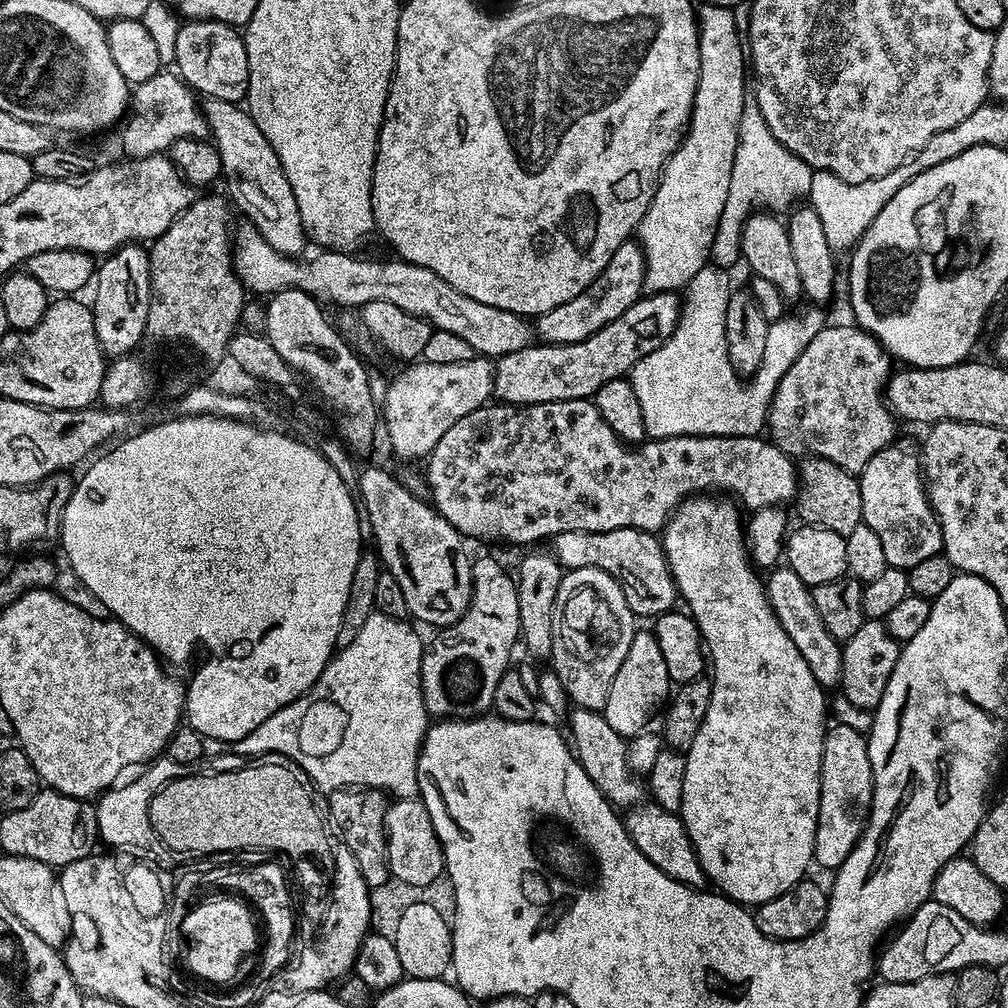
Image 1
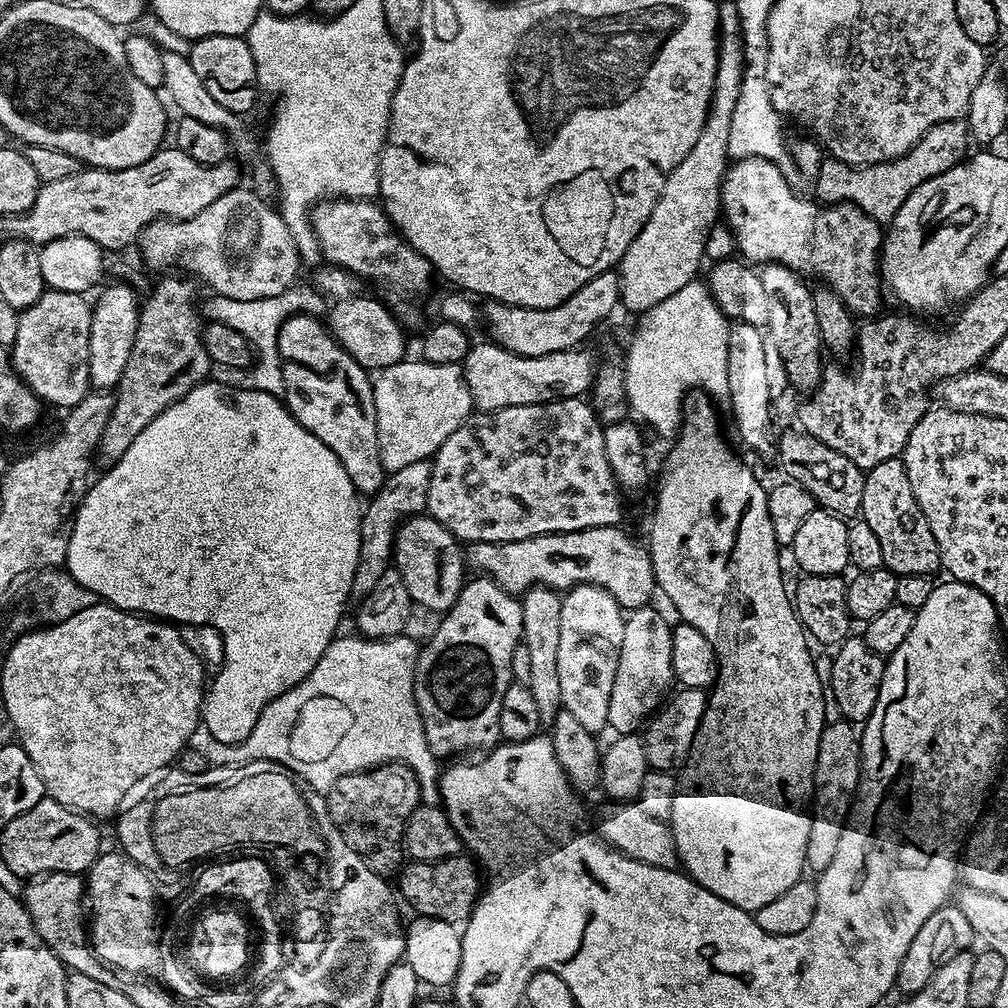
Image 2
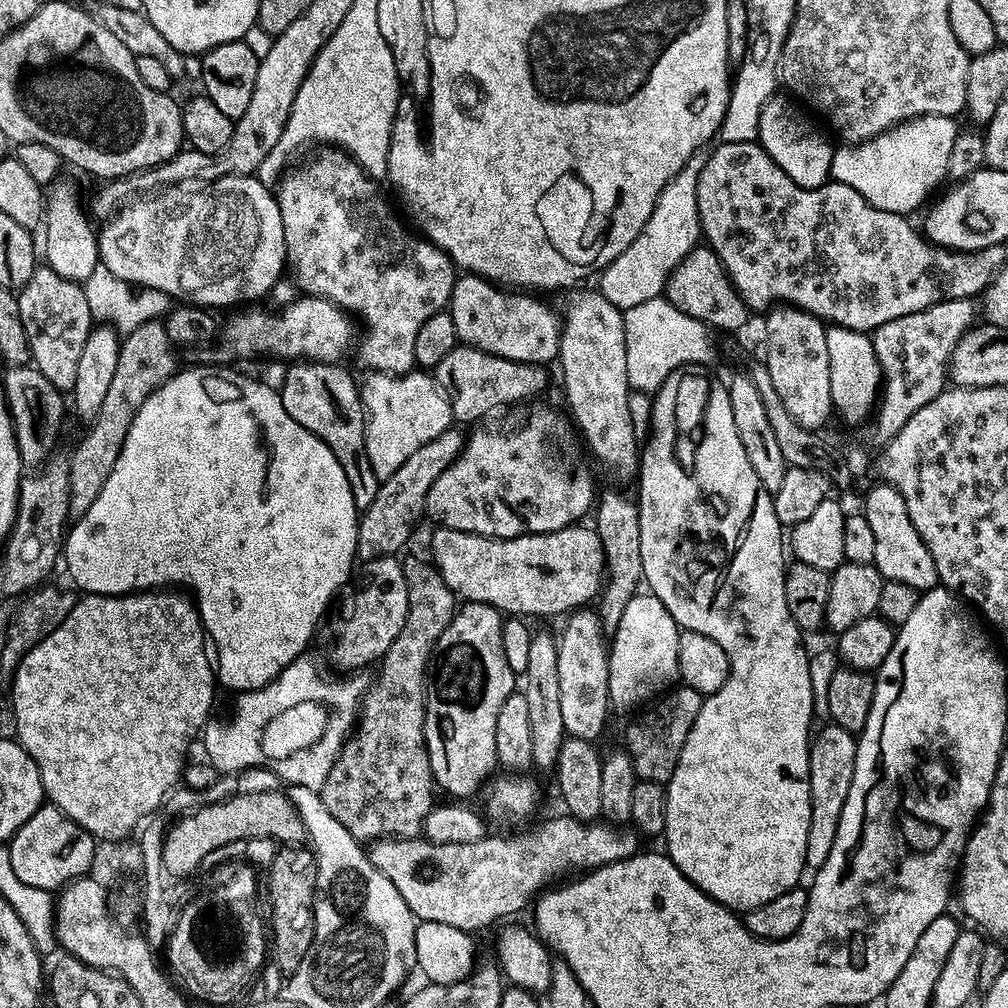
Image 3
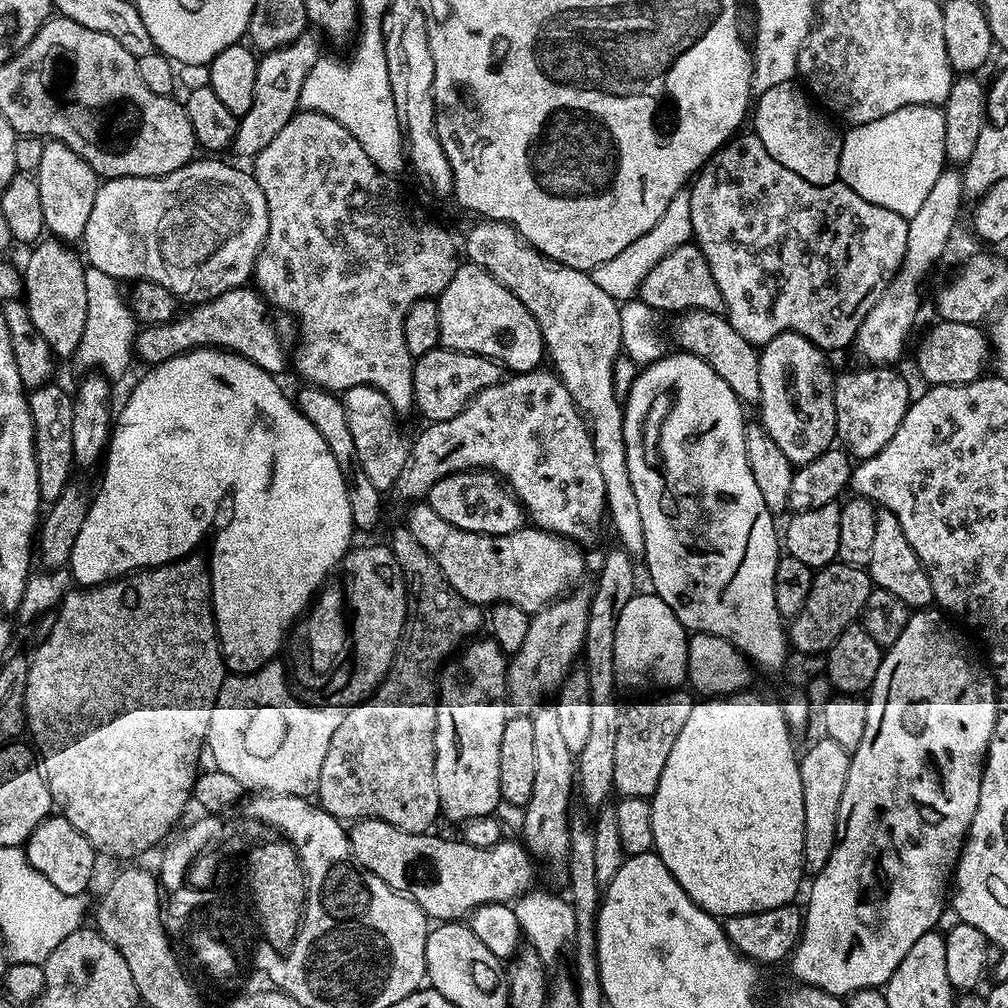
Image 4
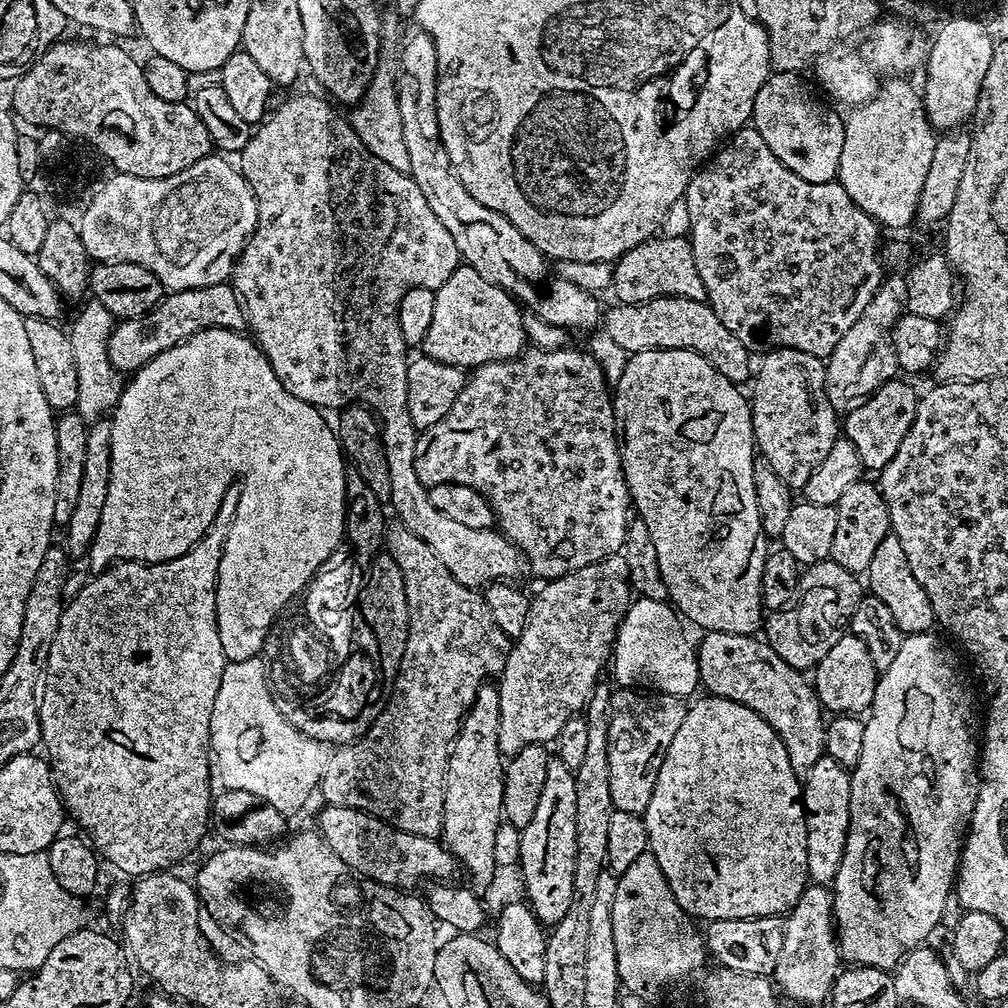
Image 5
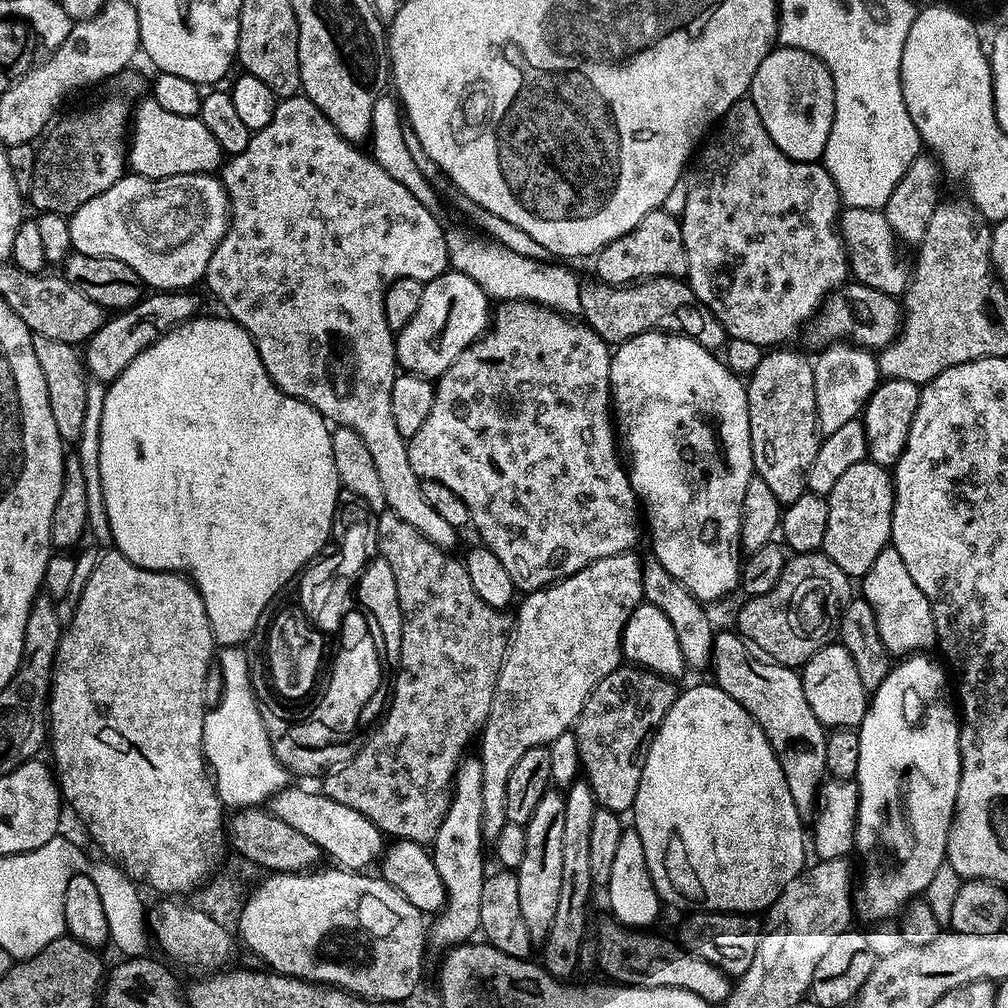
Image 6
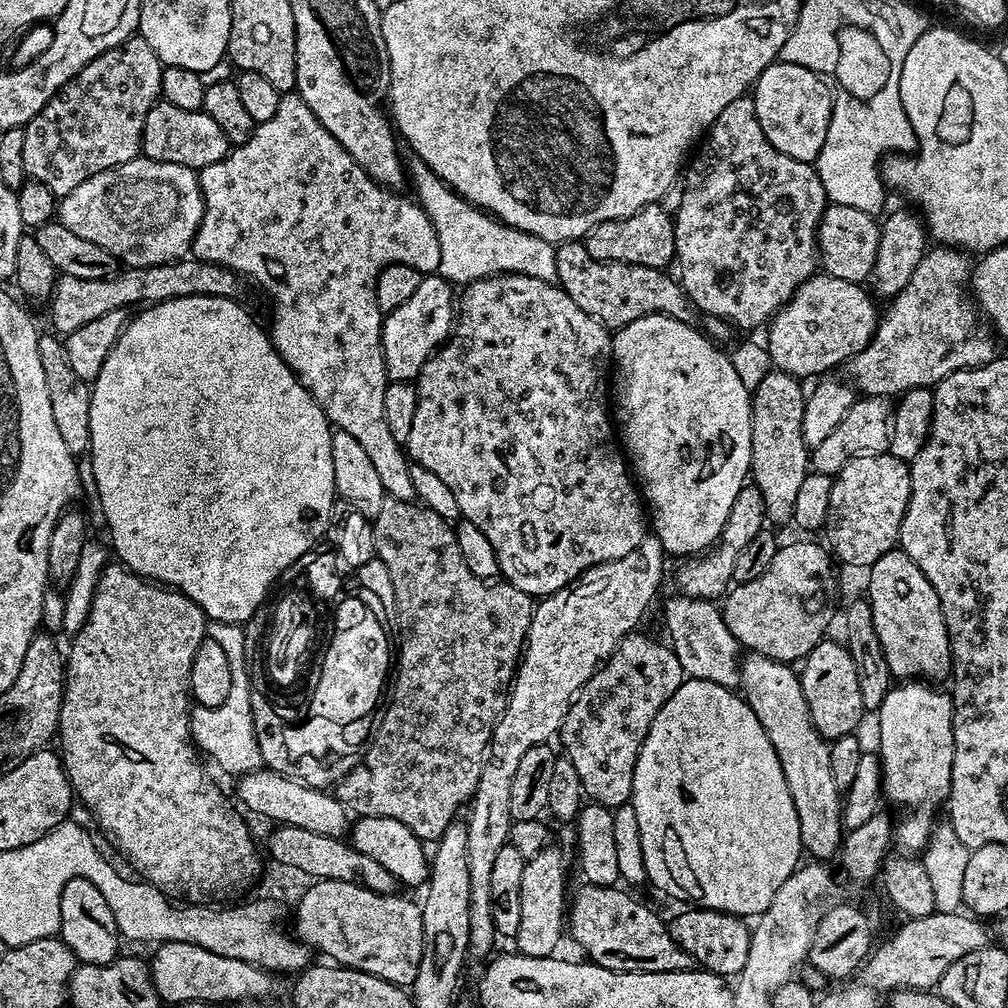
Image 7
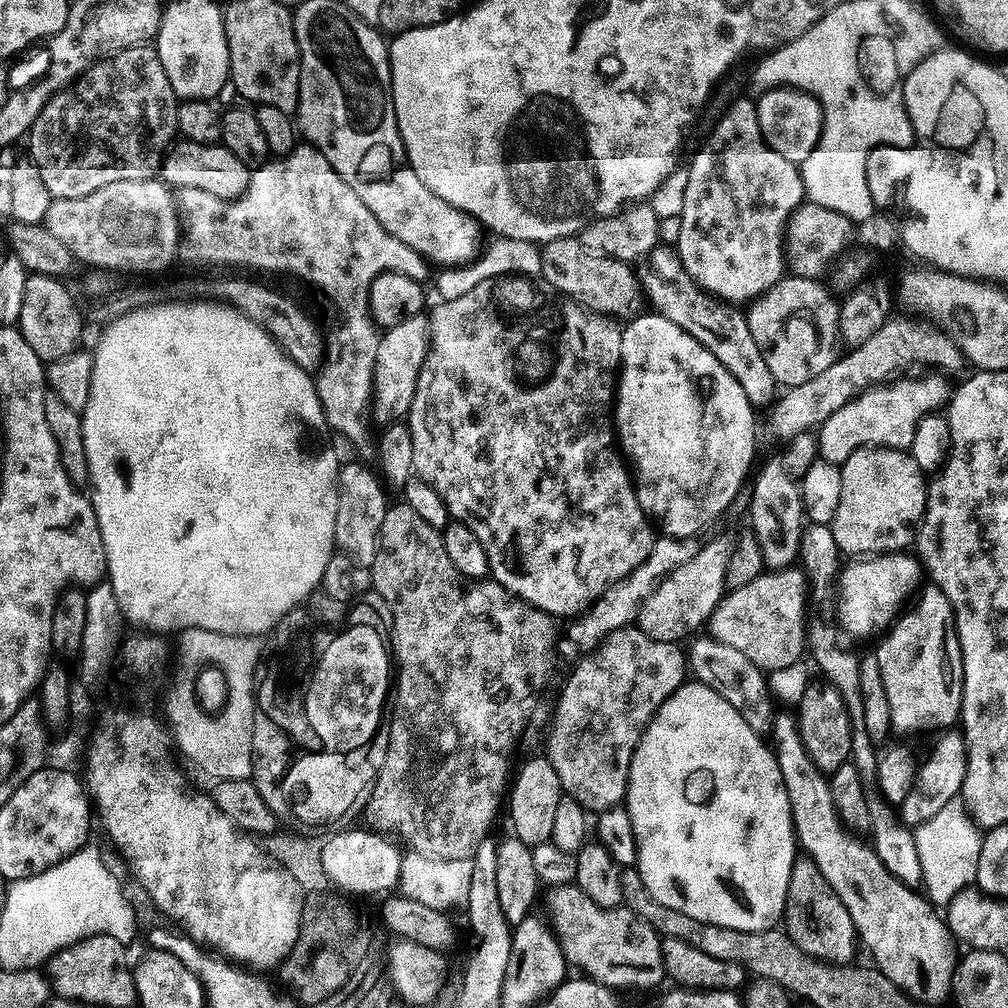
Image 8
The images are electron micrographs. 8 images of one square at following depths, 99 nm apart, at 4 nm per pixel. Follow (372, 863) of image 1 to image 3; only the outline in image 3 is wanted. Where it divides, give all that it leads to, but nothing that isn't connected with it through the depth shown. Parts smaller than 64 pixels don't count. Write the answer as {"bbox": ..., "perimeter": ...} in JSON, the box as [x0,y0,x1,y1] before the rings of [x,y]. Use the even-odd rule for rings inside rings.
{"bbox":[319,556,458,842],"perimeter":[[[407,556],[402,560],[408,591],[406,622],[398,638],[390,642],[390,650],[386,650],[386,654],[379,661],[380,674],[376,680],[374,678],[369,683],[368,691],[364,693],[357,726],[352,736],[345,741],[334,766],[324,776],[323,786],[319,790],[328,811],[334,814],[334,818],[337,818],[346,830],[350,830],[352,837],[361,842],[384,837],[417,837],[423,831],[427,814],[433,809],[436,800],[432,796],[436,788],[435,780],[424,742],[424,678],[428,670],[428,660],[432,657],[442,630],[446,630],[446,626],[450,626],[450,622],[456,617],[458,597],[450,590],[450,586],[446,586],[435,563],[427,559],[419,560],[416,556]]]}

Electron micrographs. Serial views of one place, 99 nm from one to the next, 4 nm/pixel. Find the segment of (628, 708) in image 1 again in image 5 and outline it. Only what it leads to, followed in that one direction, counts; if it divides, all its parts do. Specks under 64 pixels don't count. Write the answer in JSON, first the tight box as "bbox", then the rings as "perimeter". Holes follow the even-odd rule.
{"bbox":[610,599,701,698],"perimeter":[[[633,599],[628,605],[628,613],[616,632],[616,643],[610,657],[610,672],[616,675],[616,680],[624,688],[653,688],[653,693],[664,698],[688,698],[693,695],[695,688],[701,687],[700,675],[698,674],[698,662],[696,661],[696,648],[688,641],[684,633],[681,617],[671,603],[662,600]]]}

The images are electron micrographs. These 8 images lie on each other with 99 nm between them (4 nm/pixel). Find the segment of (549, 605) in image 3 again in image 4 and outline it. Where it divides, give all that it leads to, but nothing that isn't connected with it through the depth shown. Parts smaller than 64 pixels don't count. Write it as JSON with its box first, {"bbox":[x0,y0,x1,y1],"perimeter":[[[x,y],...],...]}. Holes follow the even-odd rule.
{"bbox":[406,502,584,614],"perimeter":[[[416,502],[408,512],[406,527],[414,538],[418,538],[418,546],[438,562],[442,574],[447,578],[450,587],[462,598],[472,604],[491,606],[493,604],[513,604],[523,612],[535,614],[540,609],[560,599],[569,590],[575,589],[584,572],[584,556],[573,541],[563,536],[554,536],[550,532],[542,532],[535,526],[525,526],[505,536],[487,536],[477,532],[467,532],[458,526],[450,526],[446,518],[438,518],[427,502]]]}

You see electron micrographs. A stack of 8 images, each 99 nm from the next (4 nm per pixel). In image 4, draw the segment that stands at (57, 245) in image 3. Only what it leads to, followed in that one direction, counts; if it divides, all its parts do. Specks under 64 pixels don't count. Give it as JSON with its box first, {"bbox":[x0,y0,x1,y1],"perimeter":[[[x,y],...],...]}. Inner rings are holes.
{"bbox":[34,140,102,242],"perimeter":[[[48,140],[42,150],[42,166],[34,174],[38,195],[42,198],[44,227],[61,242],[83,241],[86,222],[102,180],[93,168],[61,140]]]}

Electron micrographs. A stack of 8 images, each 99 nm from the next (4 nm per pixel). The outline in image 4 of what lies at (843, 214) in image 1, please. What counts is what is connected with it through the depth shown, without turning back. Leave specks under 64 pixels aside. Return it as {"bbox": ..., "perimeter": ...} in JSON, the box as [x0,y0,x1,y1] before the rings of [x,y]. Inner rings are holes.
{"bbox":[839,104,946,218],"perimeter":[[[911,104],[908,108],[899,108],[890,114],[886,114],[882,118],[878,118],[874,122],[866,122],[858,124],[847,129],[842,136],[840,146],[840,175],[839,179],[843,183],[850,186],[850,190],[854,190],[862,198],[866,198],[866,202],[870,202],[874,206],[882,206],[886,210],[894,210],[894,214],[905,218],[918,214],[922,202],[926,202],[926,194],[934,187],[934,182],[938,180],[938,176],[946,169],[946,161],[944,159],[944,114],[939,107],[930,104]]]}

